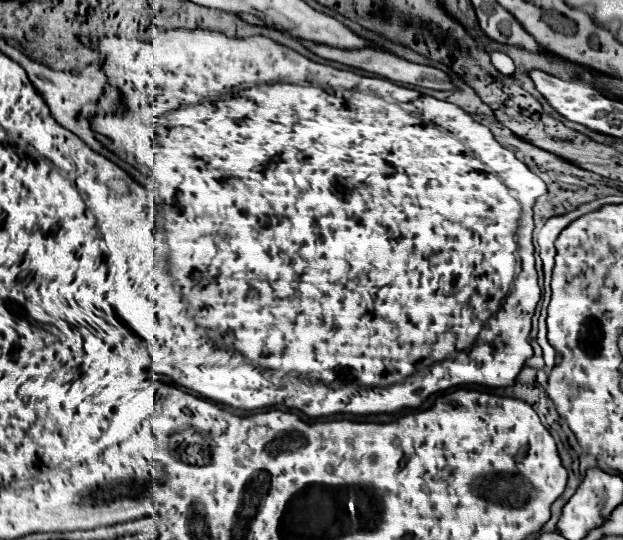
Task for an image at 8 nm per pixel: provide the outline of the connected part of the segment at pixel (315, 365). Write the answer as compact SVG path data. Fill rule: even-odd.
M152 30L152 38L146 40L146 42L132 42L132 40L126 40L126 38L104 38L104 40L88 40L88 46L100 48L100 52L106 54L104 74L108 76L108 82L114 84L114 86L122 92L122 96L126 96L126 88L128 88L128 92L132 92L132 80L148 80L148 78L152 78L152 76L154 76L154 80L156 80L156 76L180 76L180 78L184 78L184 80L200 80L200 88L212 88L210 98L216 98L216 100L204 100L204 102L200 102L200 104L196 104L196 106L192 106L192 104L180 106L180 108L168 112L168 114L164 116L164 120L160 120L160 122L154 122L152 116L148 116L148 112L146 112L144 108L136 108L134 104L132 104L132 108L128 108L126 114L116 114L116 116L100 116L100 114L98 114L98 116L92 118L92 128L94 128L96 132L108 136L116 146L124 148L128 154L134 154L136 160L138 160L140 164L146 164L146 166L152 170L152 176L154 176L156 186L158 186L158 194L160 194L166 202L172 204L172 208L170 208L168 214L166 214L166 238L168 238L168 246L170 246L170 274L172 274L172 278L176 280L176 284L180 286L182 296L184 296L184 298L188 300L188 304L198 312L198 316L194 316L194 320L188 318L188 316L186 316L184 320L168 320L168 314L164 314L164 316L162 316L162 314L154 314L154 316L152 316L152 318L154 318L154 326L152 326L152 336L148 338L148 350L150 350L150 356L152 356L152 372L172 378L178 386L188 388L189 391L204 399L218 402L218 404L228 404L228 406L240 406L238 410L258 410L258 408L268 408L268 406L278 406L278 404L282 404L282 406L286 406L286 408L296 408L296 410L304 412L304 414L310 416L310 418L322 418L322 416L334 416L334 414L356 414L356 416L382 414L382 412L388 412L388 414L390 414L390 412L400 412L406 408L418 409L430 394L440 392L440 390L448 390L448 388L458 388L458 386L464 386L464 384L478 384L478 386L484 386L484 388L508 388L508 386L514 384L518 372L524 368L526 360L532 356L532 346L530 346L530 342L528 342L528 336L530 336L530 330L532 330L532 316L534 316L536 304L538 304L538 300L540 300L538 276L536 276L536 270L534 270L534 246L532 246L534 220L532 220L532 206L534 206L534 202L536 202L538 196L546 194L546 184L544 184L534 172L530 172L528 166L526 166L524 162L520 162L520 160L514 156L514 152L502 148L502 146L494 140L492 132L490 132L486 126L474 122L462 108L456 108L454 104L436 100L436 98L432 98L432 96L424 96L424 94L420 94L420 92L416 92L416 90L408 90L408 88L396 86L394 82L384 80L384 78L378 78L378 76L362 76L362 74L354 74L354 72L350 72L350 70L338 70L338 68L334 68L334 66L314 62L314 60L310 60L310 58L306 58L306 56L300 56L298 52L294 52L294 50L282 46L282 44L276 44L276 42L270 40L270 38L236 40L236 38L224 36L222 32L200 32L200 30L196 30L196 32L192 32L192 30L172 30L172 32L164 32L164 30ZM240 84L260 84L260 86L252 86L252 88L248 88L248 90L240 90L240 88L236 88L236 86L240 86ZM120 116L124 118L124 126L112 126L112 120L120 120ZM474 154L476 154L484 164L482 164L480 160L476 160ZM488 166L492 166L492 170L500 172L498 178L500 178L502 182L504 182L504 174L506 174L506 176L512 176L512 180L514 180L514 184L516 184L516 188L512 188L512 190L518 190L518 186L520 186L520 204L518 204L516 198L512 198L512 194L508 192L508 188L504 188L504 184L500 184L500 180L496 180L496 176L492 174L492 170L490 170ZM516 242L518 242L518 256L520 256L520 262L522 262L522 272L520 272L520 274L516 276L516 280L514 280L514 268L516 268L516 254L514 254L514 250L516 250ZM284 244L286 244L286 248L290 246L290 250L296 250L296 252L292 252L292 256L288 256L288 252L284 252ZM476 292L478 292L480 314L478 314L476 308L470 308L470 302L472 302L472 304L476 302ZM490 316L494 316L492 320L498 322L498 324L490 324L490 322L488 322ZM486 322L488 322L490 330L494 332L494 340L492 340L492 342L482 342L482 344L476 344L476 346L474 346L474 342L476 342L480 333L480 328L482 328ZM198 324L202 324L204 328L216 326L216 336L218 336L218 332L220 332L220 336L226 336L226 340L228 340L230 344L234 344L234 346L238 348L238 352L236 352L230 344L226 344L224 338L214 338L212 332L204 332L204 328L198 326ZM300 374L312 374L316 380L308 380L306 376L300 376Z

